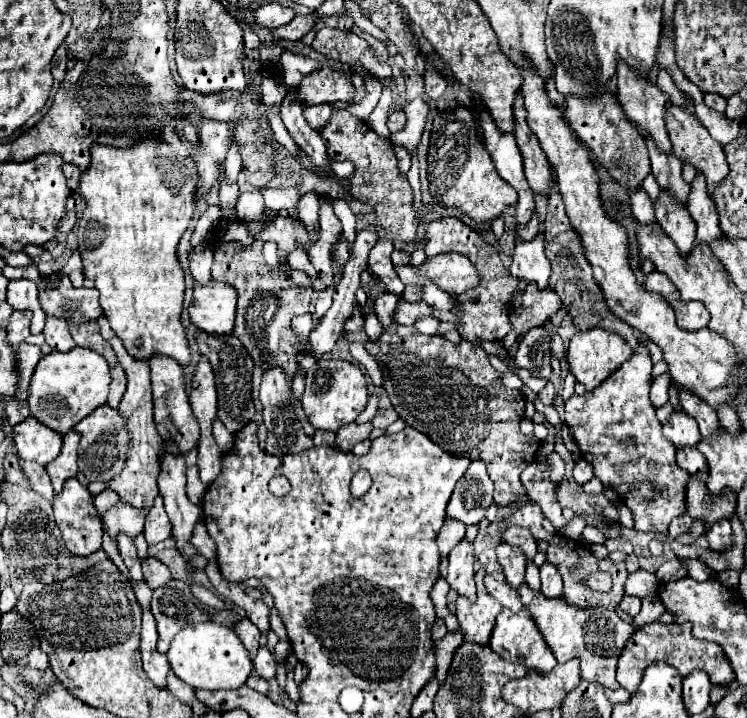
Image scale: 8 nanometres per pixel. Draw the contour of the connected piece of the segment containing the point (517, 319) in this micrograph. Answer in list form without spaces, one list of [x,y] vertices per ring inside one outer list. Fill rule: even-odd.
[[[528,284],[522,296],[522,312],[510,314],[510,322],[518,332],[526,332],[534,326],[546,324],[562,308],[560,298],[548,290],[538,290],[534,284]]]

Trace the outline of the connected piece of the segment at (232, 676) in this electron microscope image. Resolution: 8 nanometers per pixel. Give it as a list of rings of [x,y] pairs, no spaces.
[[[196,622],[186,626],[172,640],[170,652],[166,654],[174,674],[190,684],[192,688],[204,690],[236,690],[244,686],[252,672],[252,662],[234,630],[216,622]]]

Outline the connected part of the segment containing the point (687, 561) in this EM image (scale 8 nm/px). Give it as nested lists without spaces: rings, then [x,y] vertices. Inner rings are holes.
[[[680,558],[680,562],[688,568],[688,576],[694,578],[696,582],[704,582],[704,580],[710,580],[714,578],[716,574],[698,558]]]

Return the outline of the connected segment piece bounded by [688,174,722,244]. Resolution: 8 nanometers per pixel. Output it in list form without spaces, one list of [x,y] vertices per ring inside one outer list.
[[[700,174],[692,182],[692,192],[688,196],[688,212],[698,228],[696,230],[698,244],[710,244],[722,236],[722,230],[718,226],[718,214],[716,214],[714,200],[706,194],[706,182]]]

